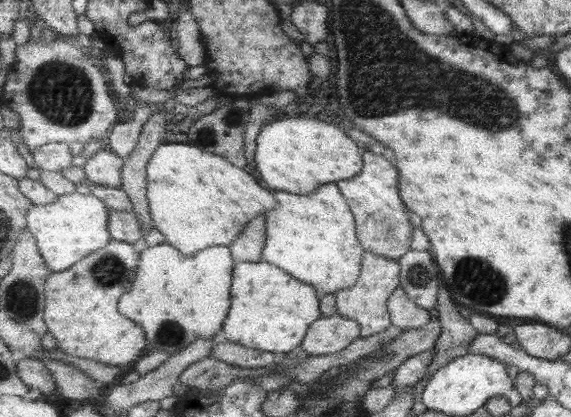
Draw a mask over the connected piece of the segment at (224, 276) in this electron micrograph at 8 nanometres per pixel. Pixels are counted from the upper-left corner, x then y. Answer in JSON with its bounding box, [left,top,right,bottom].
[120,243,235,353]

